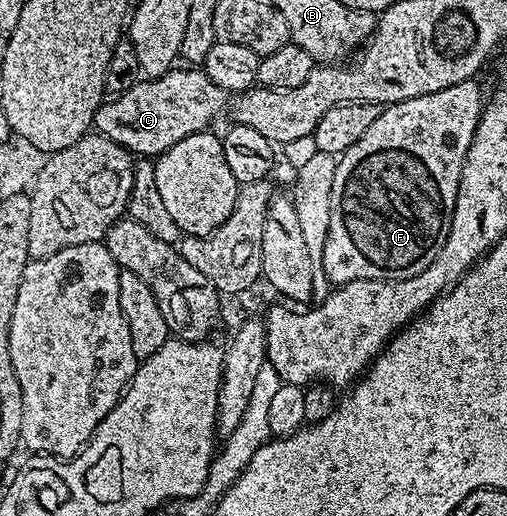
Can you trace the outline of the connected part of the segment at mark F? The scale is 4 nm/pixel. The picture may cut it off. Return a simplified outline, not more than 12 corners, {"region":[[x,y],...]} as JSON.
{"region":[[486,104],[383,106],[339,154],[333,286],[438,259]]}

